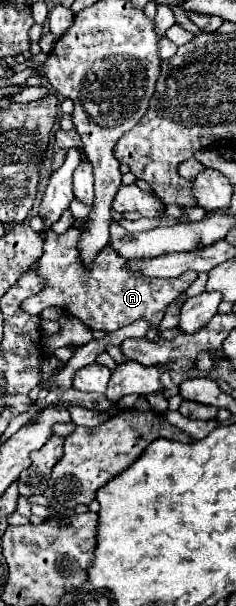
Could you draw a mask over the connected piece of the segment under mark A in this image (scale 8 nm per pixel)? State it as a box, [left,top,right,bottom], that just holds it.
[21,229,197,331]

